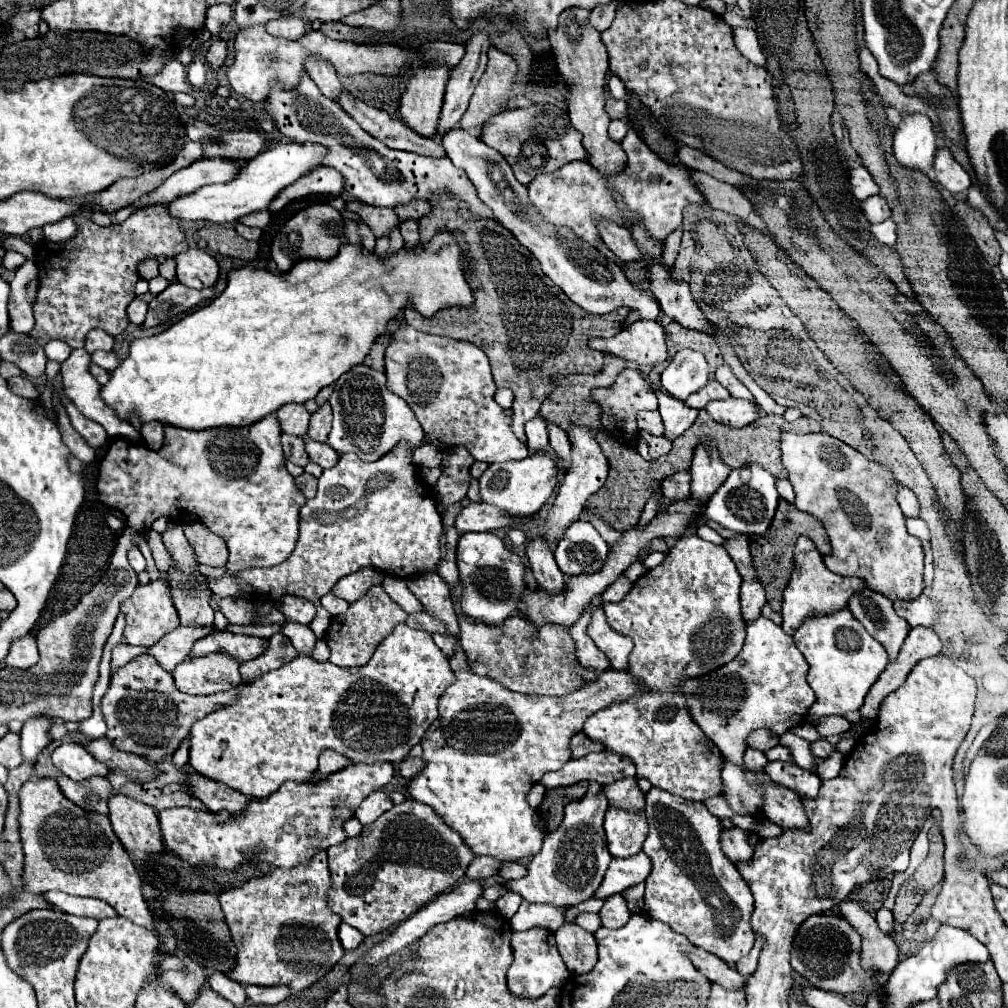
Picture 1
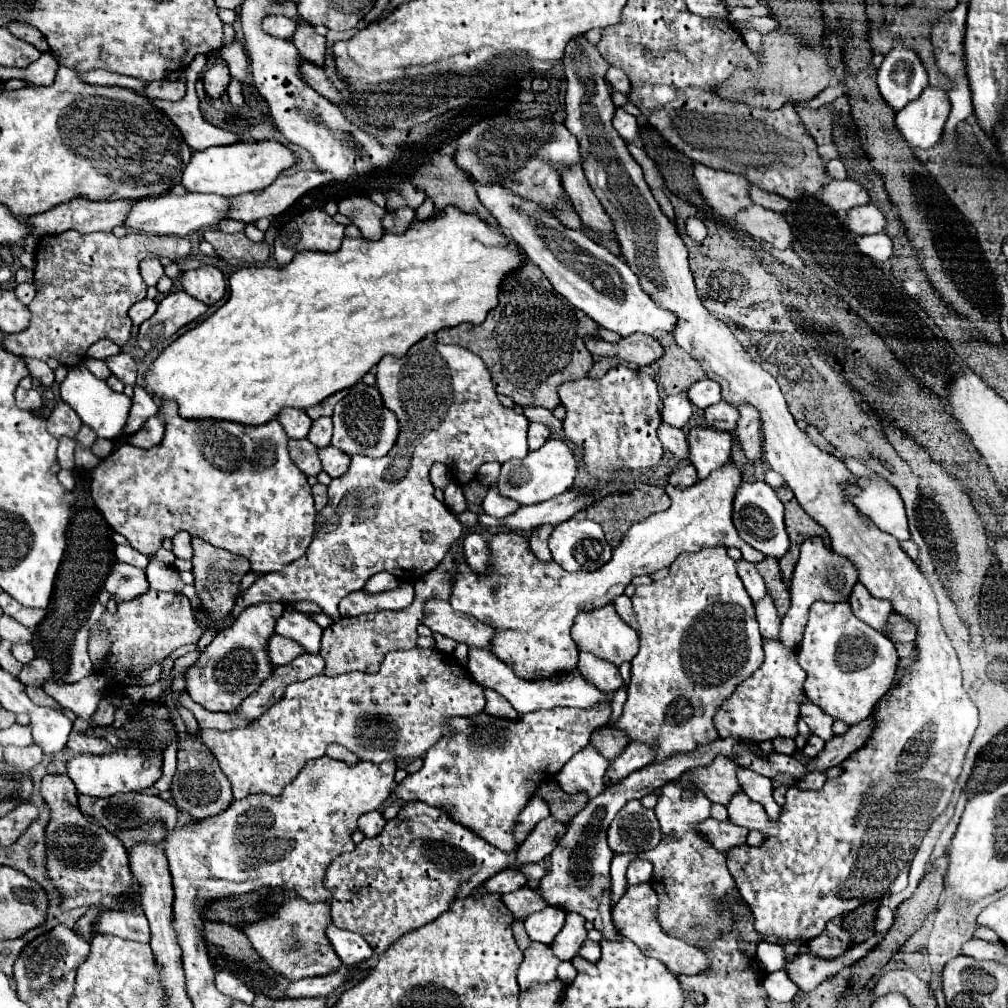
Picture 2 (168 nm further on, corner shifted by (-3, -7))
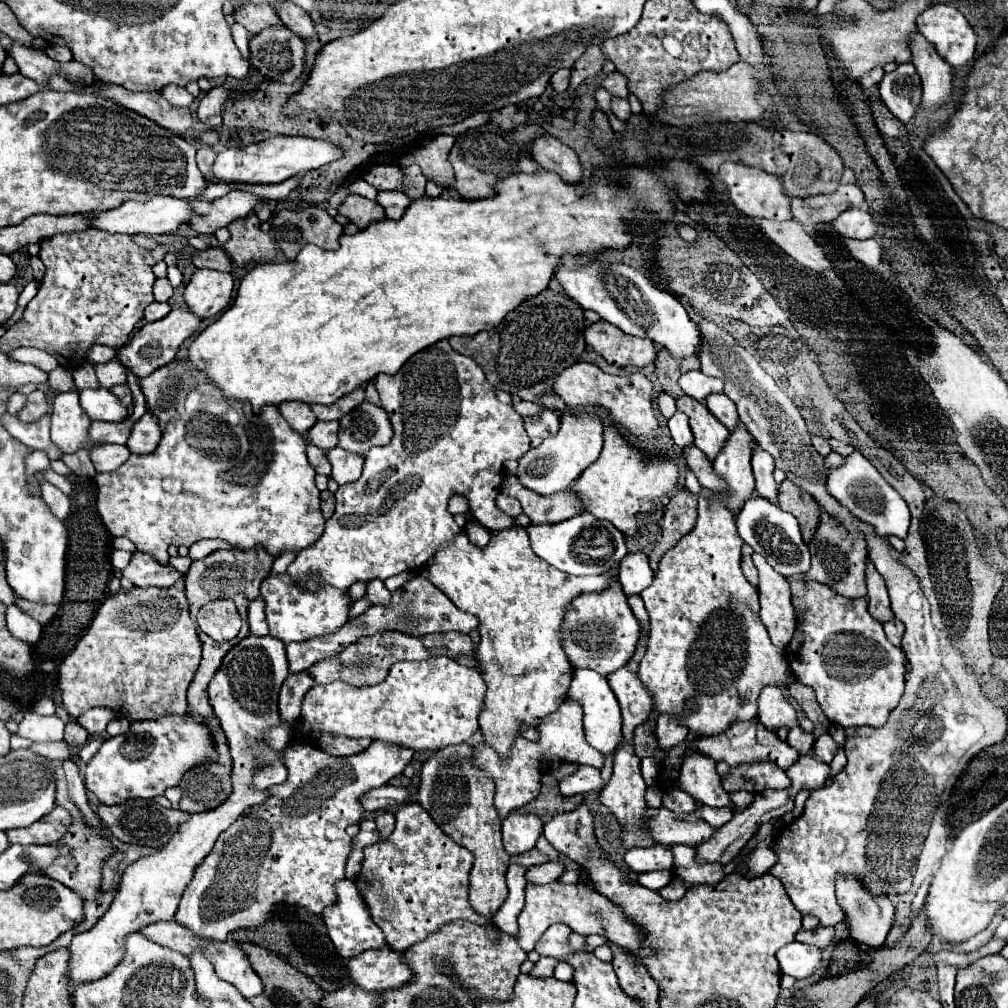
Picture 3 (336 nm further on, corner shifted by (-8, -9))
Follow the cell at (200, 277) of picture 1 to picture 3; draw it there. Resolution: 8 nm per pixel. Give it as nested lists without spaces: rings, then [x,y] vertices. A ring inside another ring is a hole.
[[[196,269],[184,289],[186,305],[202,319],[214,317],[230,303],[234,279],[230,273],[212,269]]]

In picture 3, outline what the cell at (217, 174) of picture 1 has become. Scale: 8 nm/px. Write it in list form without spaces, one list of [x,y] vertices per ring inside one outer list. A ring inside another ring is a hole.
[[[268,137],[266,141],[240,147],[240,149],[224,149],[216,155],[212,165],[212,177],[220,183],[248,183],[248,185],[274,185],[282,183],[290,177],[302,175],[306,171],[318,169],[334,159],[338,159],[342,151],[328,141],[310,139],[310,137]]]

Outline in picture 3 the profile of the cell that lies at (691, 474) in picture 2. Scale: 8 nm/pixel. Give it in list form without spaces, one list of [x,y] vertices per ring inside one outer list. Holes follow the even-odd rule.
[[[682,487],[666,505],[666,515],[662,517],[662,539],[658,539],[658,557],[666,553],[674,543],[694,527],[697,519],[698,495]]]

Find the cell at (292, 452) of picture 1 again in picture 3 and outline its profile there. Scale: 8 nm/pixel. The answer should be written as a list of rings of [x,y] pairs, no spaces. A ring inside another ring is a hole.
[[[310,443],[310,445],[306,447],[306,455],[308,455],[308,461],[310,461],[310,465],[314,467],[316,473],[320,473],[320,475],[330,475],[330,463],[328,463],[326,453],[324,453],[322,449],[318,449],[318,447],[314,447],[314,445]]]

